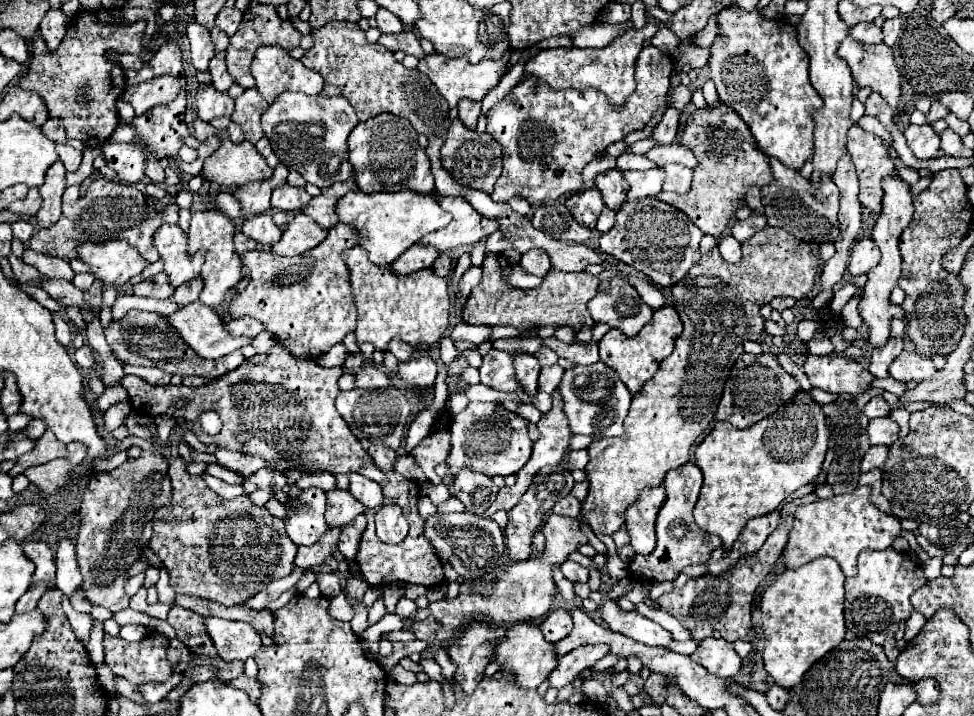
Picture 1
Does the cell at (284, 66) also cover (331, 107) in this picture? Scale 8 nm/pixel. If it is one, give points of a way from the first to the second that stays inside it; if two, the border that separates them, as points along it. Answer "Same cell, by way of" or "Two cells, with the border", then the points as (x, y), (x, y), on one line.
Two cells, with the border (269, 105), (272, 105), (276, 101), (276, 98), (278, 98), (278, 96), (282, 94), (282, 92), (301, 92), (315, 97), (319, 96), (322, 93)

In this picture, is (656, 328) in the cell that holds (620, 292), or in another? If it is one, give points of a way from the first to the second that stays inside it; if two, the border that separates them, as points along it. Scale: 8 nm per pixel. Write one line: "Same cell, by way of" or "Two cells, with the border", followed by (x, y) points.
Two cells, with the border (611, 329), (620, 329), (629, 337), (636, 336), (652, 320), (653, 310)

